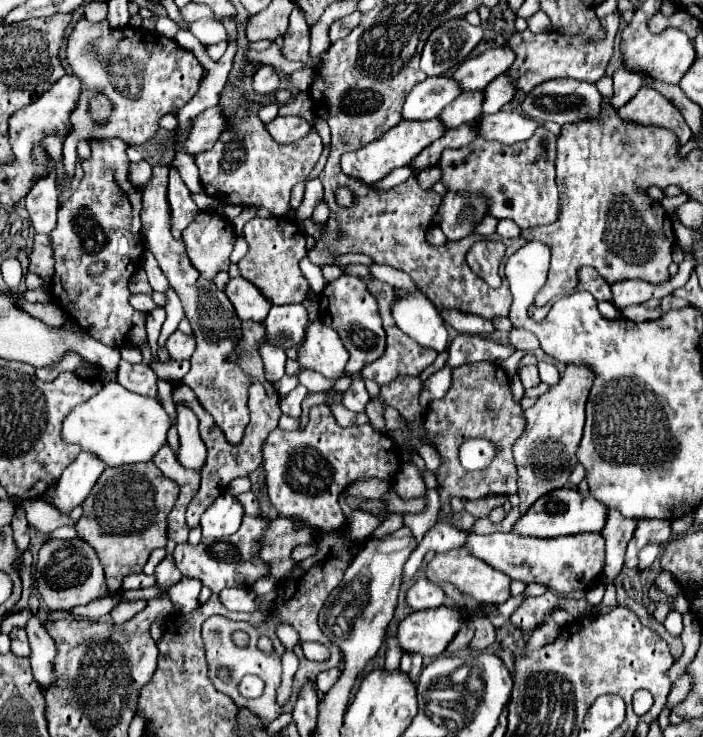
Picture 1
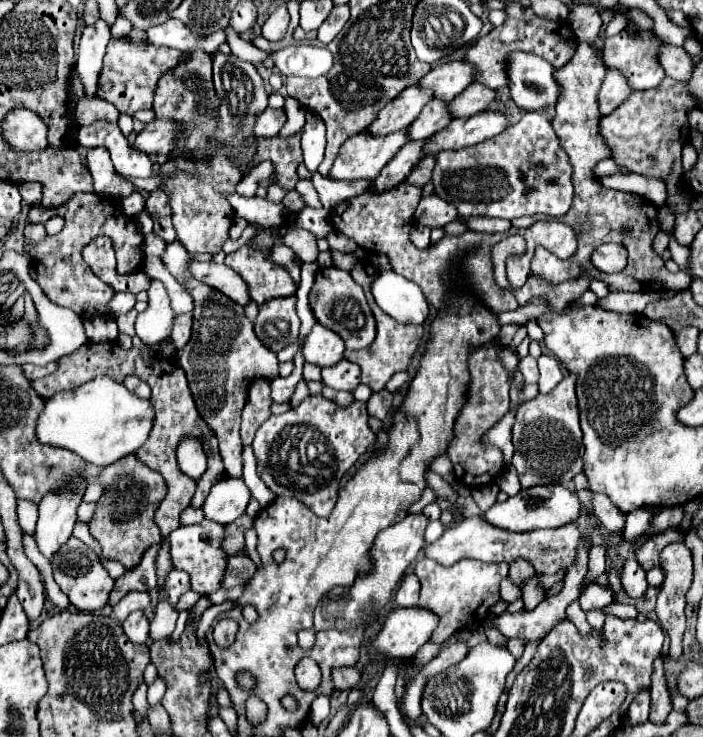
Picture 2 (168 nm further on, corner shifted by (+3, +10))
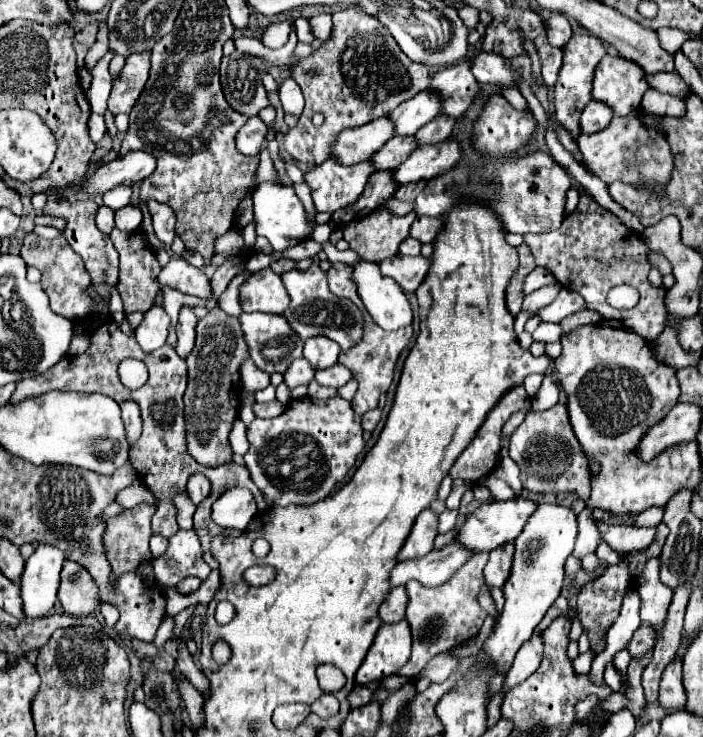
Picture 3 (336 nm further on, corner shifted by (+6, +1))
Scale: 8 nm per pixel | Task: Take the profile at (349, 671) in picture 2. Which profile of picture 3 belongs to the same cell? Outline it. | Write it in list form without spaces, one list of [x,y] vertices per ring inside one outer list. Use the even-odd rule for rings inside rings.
[[[354,687],[352,689],[352,695],[348,695],[348,701],[350,701],[350,705],[356,709],[356,707],[364,707],[364,705],[368,705],[370,701],[372,701],[372,691],[370,691],[370,687]]]

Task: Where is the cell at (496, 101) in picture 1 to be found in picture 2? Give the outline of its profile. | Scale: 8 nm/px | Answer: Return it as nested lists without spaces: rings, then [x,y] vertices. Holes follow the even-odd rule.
[[[473,82],[471,86],[467,86],[467,90],[463,90],[459,96],[453,98],[449,110],[453,112],[453,116],[471,116],[483,112],[489,106],[489,102],[495,100],[495,96],[497,90],[487,88],[481,82]]]

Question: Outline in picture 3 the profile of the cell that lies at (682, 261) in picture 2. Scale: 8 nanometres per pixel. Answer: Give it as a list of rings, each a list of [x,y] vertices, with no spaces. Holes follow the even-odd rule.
[[[636,113],[626,117],[612,117],[610,125],[596,135],[580,135],[576,139],[578,151],[582,153],[582,165],[588,173],[600,177],[604,183],[624,181],[630,185],[646,183],[648,189],[662,193],[664,183],[668,181],[668,173],[672,173],[672,155],[668,141],[656,133],[656,129],[648,129]]]

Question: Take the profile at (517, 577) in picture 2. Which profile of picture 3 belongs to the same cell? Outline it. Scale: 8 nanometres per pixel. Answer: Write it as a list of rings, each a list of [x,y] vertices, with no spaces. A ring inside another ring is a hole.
[[[504,543],[490,551],[490,559],[484,567],[484,579],[490,587],[502,587],[504,579],[508,579],[508,567],[512,563],[514,543]]]

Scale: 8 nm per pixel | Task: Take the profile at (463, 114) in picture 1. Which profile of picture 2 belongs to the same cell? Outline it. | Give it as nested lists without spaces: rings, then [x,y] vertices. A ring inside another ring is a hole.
[[[435,98],[435,100],[427,102],[427,106],[421,110],[419,118],[409,126],[409,138],[411,140],[431,138],[431,134],[437,134],[439,130],[449,126],[451,120],[453,120],[453,116],[449,112],[449,102]]]

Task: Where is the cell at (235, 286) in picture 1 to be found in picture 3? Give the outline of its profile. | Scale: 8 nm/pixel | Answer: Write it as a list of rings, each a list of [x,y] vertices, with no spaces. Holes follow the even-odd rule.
[[[170,259],[170,263],[162,267],[158,273],[158,285],[176,289],[186,295],[196,295],[202,299],[212,297],[208,277],[200,269],[188,265],[184,259]]]

